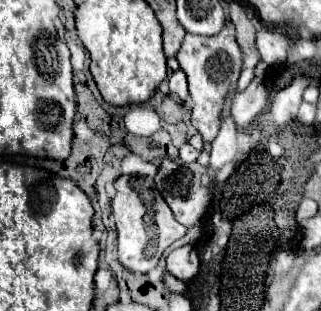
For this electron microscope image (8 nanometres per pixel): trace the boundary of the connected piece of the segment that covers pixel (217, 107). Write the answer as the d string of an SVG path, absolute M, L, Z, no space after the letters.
M228 22L226 28L212 38L186 34L182 48L176 54L176 60L180 62L184 74L188 76L188 88L192 100L192 126L202 134L204 142L212 142L222 124L226 98L230 92L236 90L236 82L242 70L242 52L234 36L234 24Z

